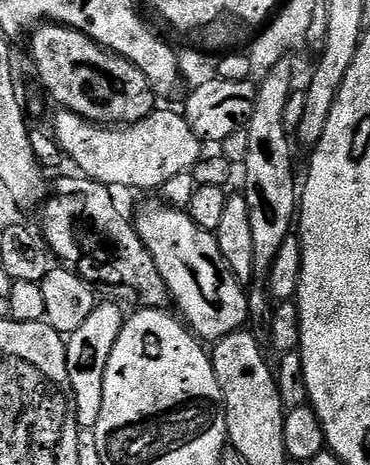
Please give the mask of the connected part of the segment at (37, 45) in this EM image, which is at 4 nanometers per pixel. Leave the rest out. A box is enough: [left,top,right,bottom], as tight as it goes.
[30,22,157,126]

